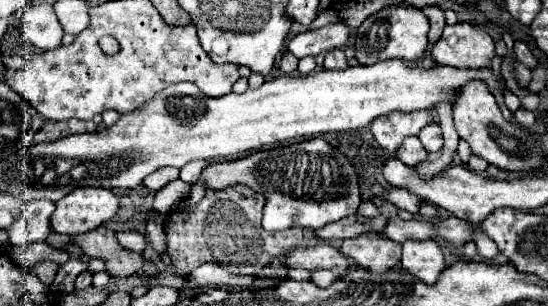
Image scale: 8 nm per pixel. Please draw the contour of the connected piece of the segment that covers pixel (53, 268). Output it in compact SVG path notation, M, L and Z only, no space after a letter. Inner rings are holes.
M43 260L43 262L36 263L31 267L31 270L35 272L35 270L39 270L39 280L43 282L43 284L51 284L53 282L53 278L55 278L55 274L57 274L57 270L59 270L61 266L57 264L57 262L51 262L51 260Z

